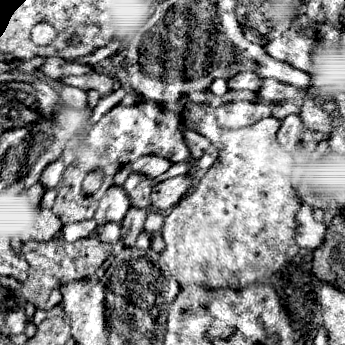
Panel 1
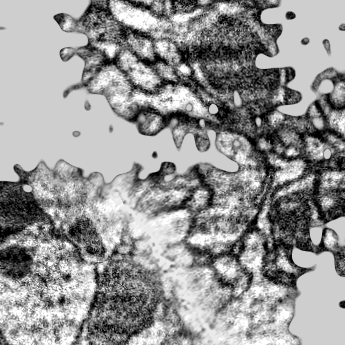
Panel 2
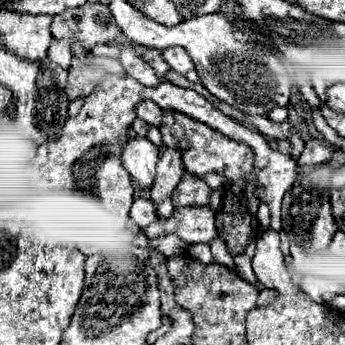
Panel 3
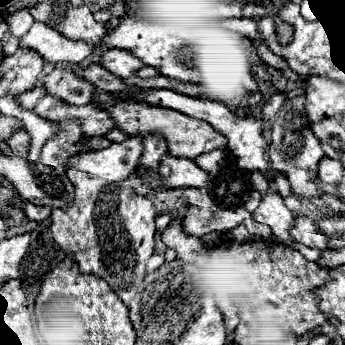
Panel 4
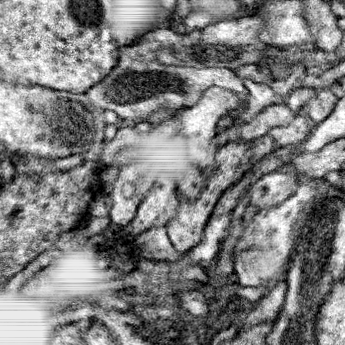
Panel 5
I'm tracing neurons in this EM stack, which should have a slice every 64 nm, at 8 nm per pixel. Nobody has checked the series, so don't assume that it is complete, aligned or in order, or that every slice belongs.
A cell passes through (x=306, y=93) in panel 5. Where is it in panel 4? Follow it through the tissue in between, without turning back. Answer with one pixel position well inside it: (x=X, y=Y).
(x=27, y=99)

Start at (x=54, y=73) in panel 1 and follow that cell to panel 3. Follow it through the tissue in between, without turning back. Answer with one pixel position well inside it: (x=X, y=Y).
(x=315, y=153)

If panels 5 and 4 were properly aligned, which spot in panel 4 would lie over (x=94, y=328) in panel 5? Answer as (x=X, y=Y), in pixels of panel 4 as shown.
(x=316, y=175)

